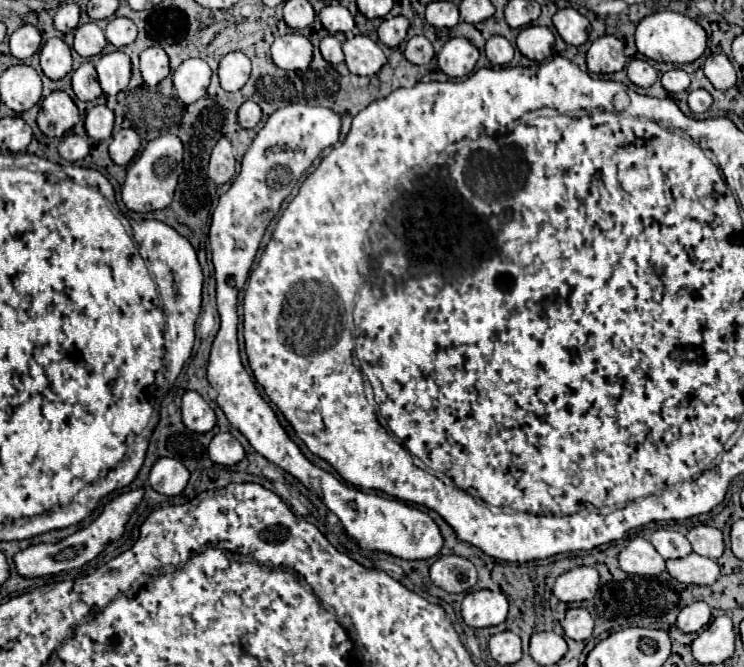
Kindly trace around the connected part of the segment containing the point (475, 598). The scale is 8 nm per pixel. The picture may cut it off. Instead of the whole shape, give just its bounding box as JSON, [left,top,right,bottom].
[462,589,508,627]

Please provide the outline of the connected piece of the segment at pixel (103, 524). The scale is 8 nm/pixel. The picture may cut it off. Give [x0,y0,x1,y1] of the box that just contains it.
[14,489,144,577]

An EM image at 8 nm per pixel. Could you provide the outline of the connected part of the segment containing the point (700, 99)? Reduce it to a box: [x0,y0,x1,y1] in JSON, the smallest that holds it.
[688,89,712,113]

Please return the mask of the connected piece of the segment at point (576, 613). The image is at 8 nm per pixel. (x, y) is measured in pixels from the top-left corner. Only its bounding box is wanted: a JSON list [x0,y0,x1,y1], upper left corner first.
[562,609,594,641]

